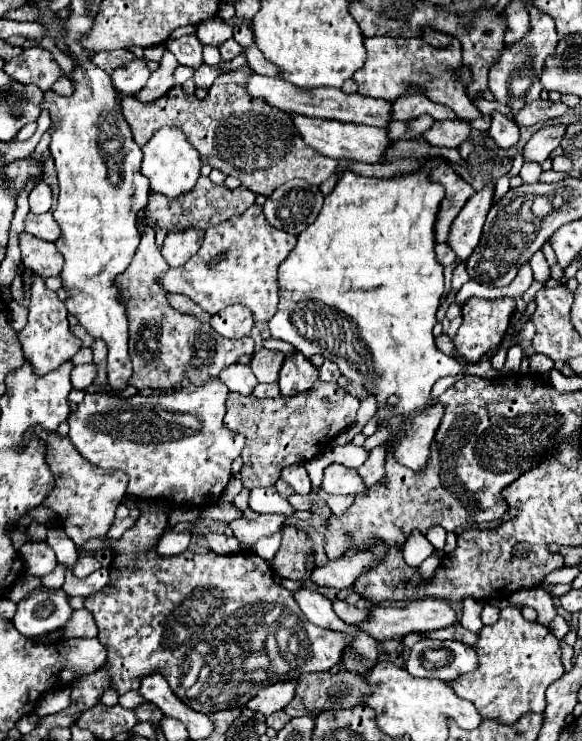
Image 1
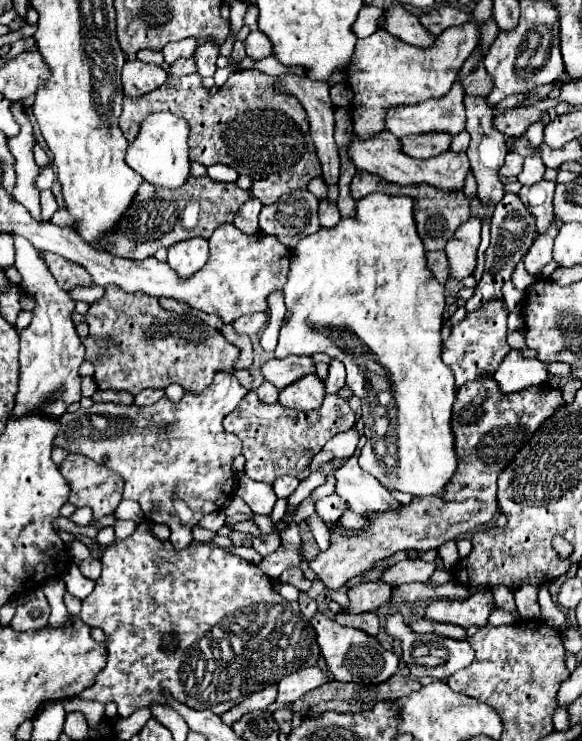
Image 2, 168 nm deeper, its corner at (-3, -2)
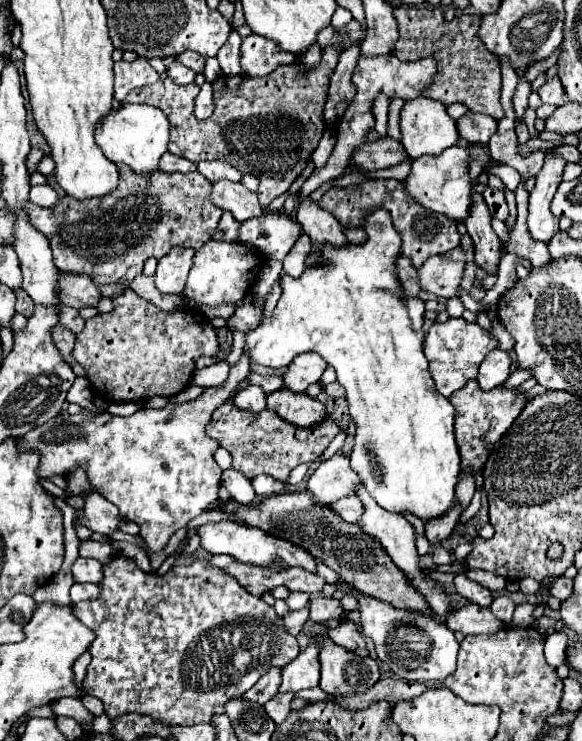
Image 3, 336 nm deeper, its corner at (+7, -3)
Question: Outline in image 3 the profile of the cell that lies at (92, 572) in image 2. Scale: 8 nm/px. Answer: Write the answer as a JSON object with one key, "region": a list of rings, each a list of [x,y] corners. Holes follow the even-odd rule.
{"region":[[[76,558],[72,566],[74,582],[100,582],[102,580],[102,564],[90,558]]]}

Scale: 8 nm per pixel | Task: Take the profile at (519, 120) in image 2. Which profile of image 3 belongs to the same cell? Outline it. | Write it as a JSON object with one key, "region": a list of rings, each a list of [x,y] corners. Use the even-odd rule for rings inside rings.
{"region":[[[468,112],[464,114],[462,118],[456,120],[456,126],[458,126],[458,132],[464,140],[468,140],[470,144],[474,142],[488,142],[496,130],[498,130],[498,122],[486,114],[474,114],[474,112]]]}

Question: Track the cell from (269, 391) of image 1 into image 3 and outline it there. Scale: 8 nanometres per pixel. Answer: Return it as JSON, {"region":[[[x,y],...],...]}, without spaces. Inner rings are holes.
{"region":[[[246,386],[234,394],[234,404],[242,410],[260,412],[266,408],[266,394],[260,386]]]}

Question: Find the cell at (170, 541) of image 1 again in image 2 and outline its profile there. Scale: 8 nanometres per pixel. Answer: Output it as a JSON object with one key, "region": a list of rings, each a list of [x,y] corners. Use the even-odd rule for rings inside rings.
{"region":[[[216,373],[214,383],[200,395],[186,393],[180,403],[160,399],[150,407],[116,405],[116,403],[94,403],[88,409],[76,413],[64,413],[60,417],[60,429],[54,439],[54,447],[62,447],[68,453],[80,453],[92,461],[118,473],[124,481],[124,499],[132,499],[140,505],[144,517],[154,523],[170,527],[170,543],[176,551],[192,543],[192,527],[206,515],[220,511],[224,501],[234,493],[232,459],[240,455],[242,443],[222,427],[222,419],[244,399],[248,391],[230,373]]]}

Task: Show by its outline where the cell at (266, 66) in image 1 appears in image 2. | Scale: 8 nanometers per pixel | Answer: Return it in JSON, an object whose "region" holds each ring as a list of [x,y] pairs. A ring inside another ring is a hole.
{"region":[[[282,75],[278,77],[280,85],[278,89],[284,89],[284,93],[294,95],[306,109],[308,113],[308,121],[310,121],[310,135],[312,141],[316,145],[318,151],[318,159],[322,165],[322,179],[328,185],[328,195],[326,201],[336,203],[338,201],[338,167],[340,167],[340,157],[338,157],[338,149],[334,143],[334,105],[330,101],[330,93],[328,93],[328,85],[324,81],[312,81],[310,77],[298,77],[298,75]]]}

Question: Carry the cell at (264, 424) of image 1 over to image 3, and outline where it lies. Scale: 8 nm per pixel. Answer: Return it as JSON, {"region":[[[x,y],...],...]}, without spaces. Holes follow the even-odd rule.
{"region":[[[226,400],[224,406],[216,408],[210,424],[206,426],[206,434],[218,440],[220,446],[232,454],[232,468],[240,470],[250,480],[260,474],[268,474],[280,482],[286,482],[298,464],[316,460],[338,432],[340,428],[330,416],[326,416],[320,426],[300,428],[286,422],[284,418],[278,418],[278,414],[268,408],[262,412],[238,410],[232,400]]]}

